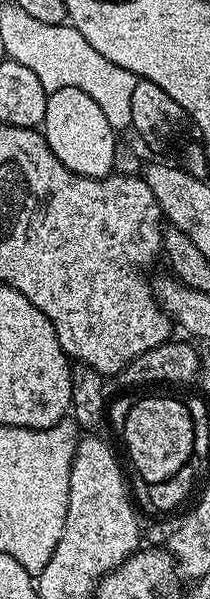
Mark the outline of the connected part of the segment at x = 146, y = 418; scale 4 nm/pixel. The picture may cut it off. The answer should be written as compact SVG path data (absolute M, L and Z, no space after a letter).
M141 397L129 408L124 418L124 446L128 449L130 466L140 466L140 474L144 474L144 478L164 478L164 474L174 473L176 466L181 466L184 458L188 458L188 449L192 447L192 426L188 426L188 414L184 414L176 402L148 402Z

